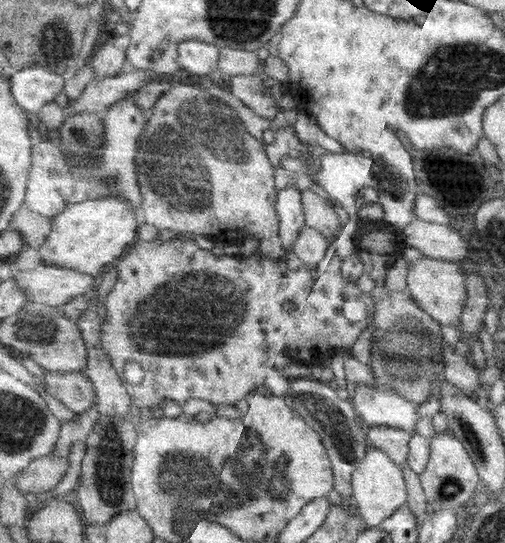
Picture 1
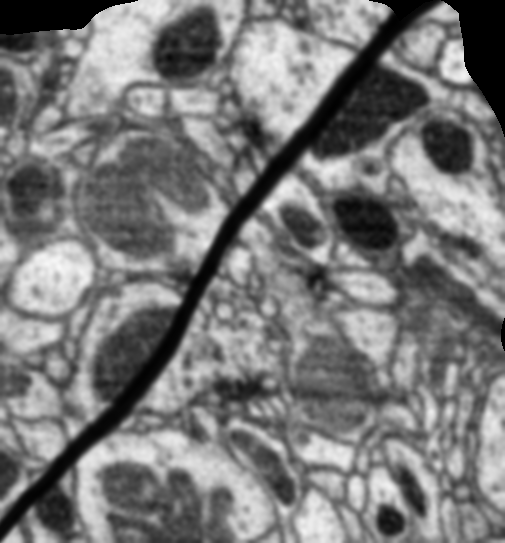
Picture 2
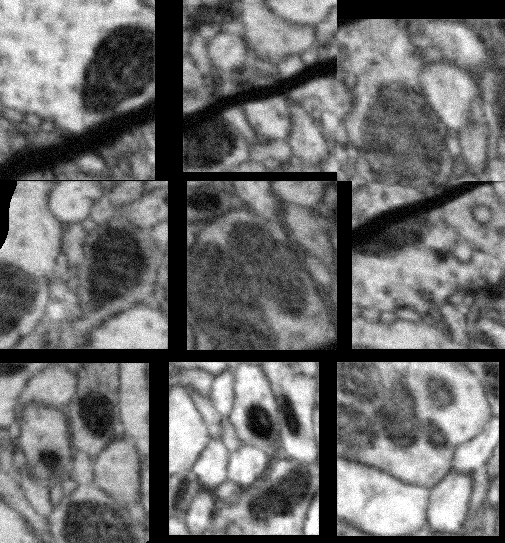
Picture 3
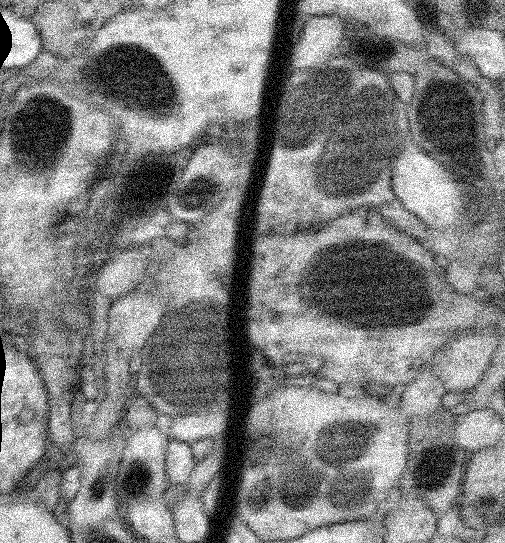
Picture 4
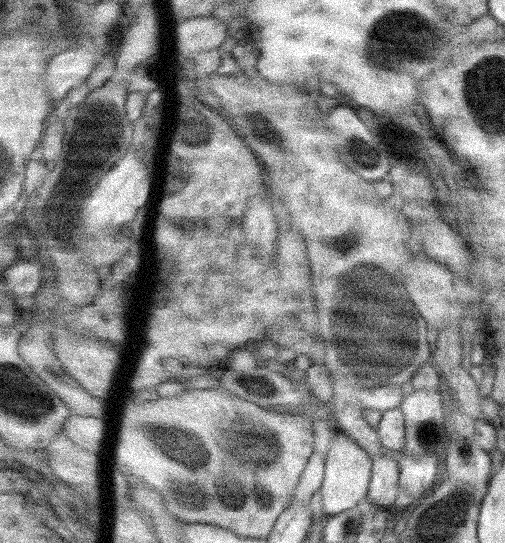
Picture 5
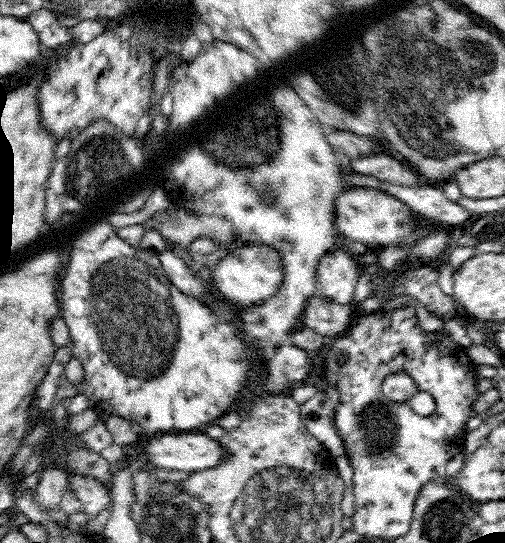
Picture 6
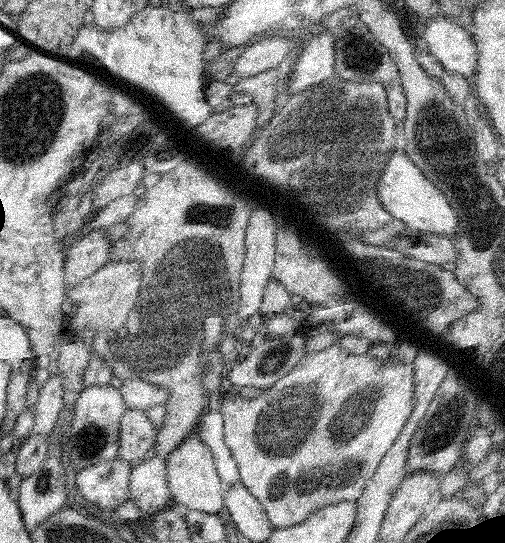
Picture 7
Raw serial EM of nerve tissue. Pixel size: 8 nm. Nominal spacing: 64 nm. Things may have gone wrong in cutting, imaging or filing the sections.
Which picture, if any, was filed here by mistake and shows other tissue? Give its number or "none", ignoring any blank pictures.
6

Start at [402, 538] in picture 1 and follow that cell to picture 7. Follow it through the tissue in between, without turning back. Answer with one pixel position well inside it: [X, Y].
[146, 480]

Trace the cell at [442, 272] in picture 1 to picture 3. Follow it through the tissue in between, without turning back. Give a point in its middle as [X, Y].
[451, 91]

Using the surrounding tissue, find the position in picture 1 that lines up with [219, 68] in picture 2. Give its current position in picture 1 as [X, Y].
[270, 34]

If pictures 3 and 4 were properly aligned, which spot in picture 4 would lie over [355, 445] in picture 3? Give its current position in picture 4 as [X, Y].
[345, 506]

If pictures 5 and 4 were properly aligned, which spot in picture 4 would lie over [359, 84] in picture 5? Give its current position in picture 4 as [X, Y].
[183, 122]

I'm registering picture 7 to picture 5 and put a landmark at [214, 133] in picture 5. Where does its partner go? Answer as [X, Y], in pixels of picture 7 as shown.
[263, 153]

